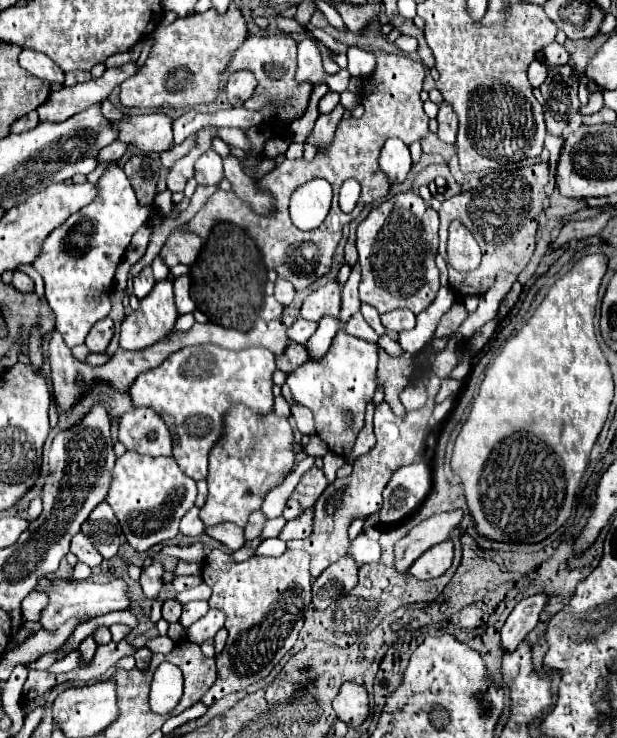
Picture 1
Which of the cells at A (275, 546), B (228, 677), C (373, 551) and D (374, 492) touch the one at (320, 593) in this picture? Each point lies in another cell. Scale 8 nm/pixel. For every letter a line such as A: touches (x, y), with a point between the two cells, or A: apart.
A: apart
B: touches (311, 591)
C: touches (352, 559)
D: touches (328, 565)

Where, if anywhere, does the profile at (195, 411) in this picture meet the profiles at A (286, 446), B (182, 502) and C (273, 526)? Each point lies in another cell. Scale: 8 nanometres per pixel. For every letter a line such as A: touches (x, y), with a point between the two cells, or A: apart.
A: touches (223, 424)
B: touches (182, 470)
C: apart

